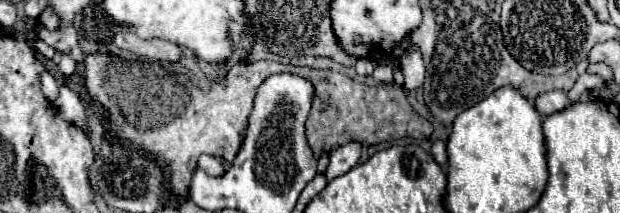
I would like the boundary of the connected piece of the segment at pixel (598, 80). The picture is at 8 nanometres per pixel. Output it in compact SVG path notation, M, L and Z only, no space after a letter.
M584 73L584 75L580 75L578 77L578 81L572 85L572 89L568 91L568 99L574 103L574 101L578 101L578 97L582 95L582 91L586 89L586 91L590 91L590 89L594 89L594 87L598 87L598 85L602 85L604 81L602 81L602 77L600 75L590 75L590 73Z

